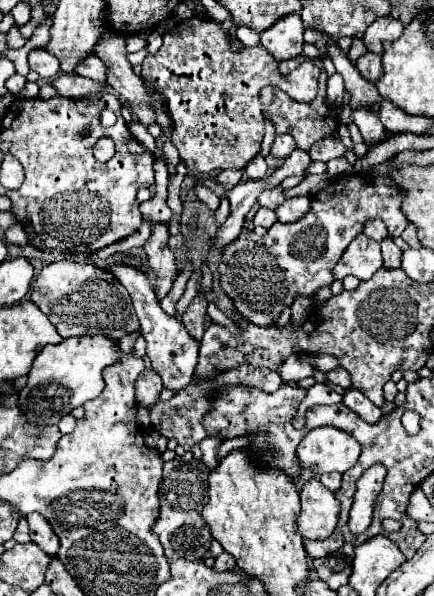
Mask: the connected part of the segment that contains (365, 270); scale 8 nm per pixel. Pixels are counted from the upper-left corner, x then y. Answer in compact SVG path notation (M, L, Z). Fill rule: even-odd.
M359 234L343 252L341 262L335 266L335 278L343 280L347 274L359 280L369 280L383 266L383 254L379 242Z

